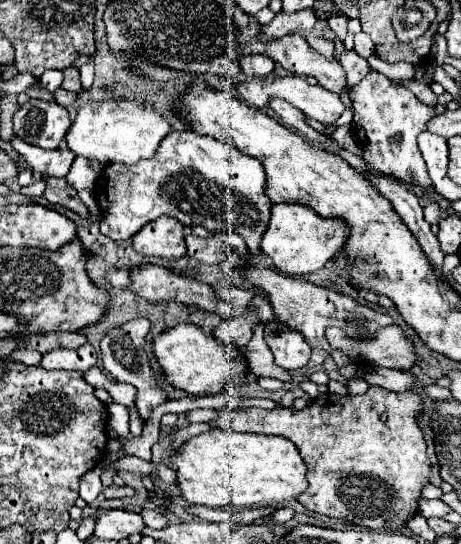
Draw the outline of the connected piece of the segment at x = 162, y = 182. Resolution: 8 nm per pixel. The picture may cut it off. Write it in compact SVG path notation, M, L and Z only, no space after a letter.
M193 131L169 133L151 159L139 161L135 165L107 165L95 185L95 195L103 215L99 229L113 241L127 241L149 221L157 219L159 215L169 215L187 227L203 225L209 231L237 231L253 255L261 253L259 243L269 223L273 205L265 195L265 171L257 159L243 155L229 143L197 135Z

